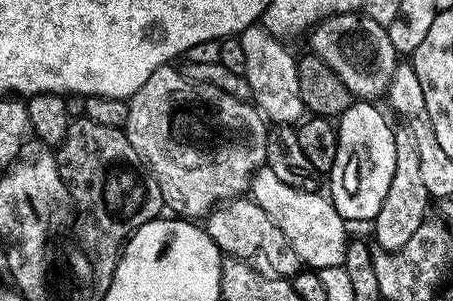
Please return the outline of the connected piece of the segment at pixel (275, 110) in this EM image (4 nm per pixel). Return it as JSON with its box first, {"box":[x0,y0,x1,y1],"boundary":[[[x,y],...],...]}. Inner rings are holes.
{"box":[238,25,306,123],"boundary":[[[264,25],[249,26],[238,38],[245,55],[244,76],[251,88],[252,103],[270,123],[298,123],[304,117],[306,108],[299,95],[297,58]]]}

